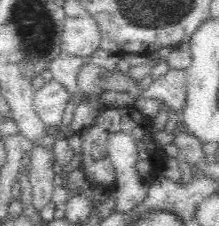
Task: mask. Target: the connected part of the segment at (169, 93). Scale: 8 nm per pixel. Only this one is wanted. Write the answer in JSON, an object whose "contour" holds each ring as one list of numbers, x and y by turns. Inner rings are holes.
{"contour":[[169,67,169,70,155,78,149,88,140,90,139,97,159,98,165,101,165,105,171,106,175,111,181,111,186,102,186,87,188,84,189,73,187,69]]}

